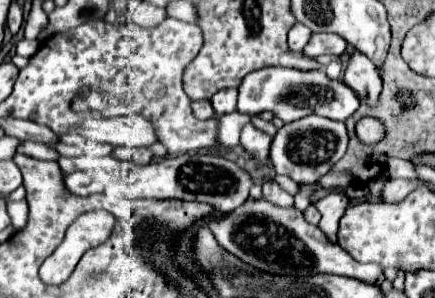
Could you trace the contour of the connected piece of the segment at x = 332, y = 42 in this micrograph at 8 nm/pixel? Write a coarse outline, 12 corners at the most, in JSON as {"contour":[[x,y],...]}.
{"contour":[[312,33],[304,53],[342,55],[346,41],[336,33]]}

